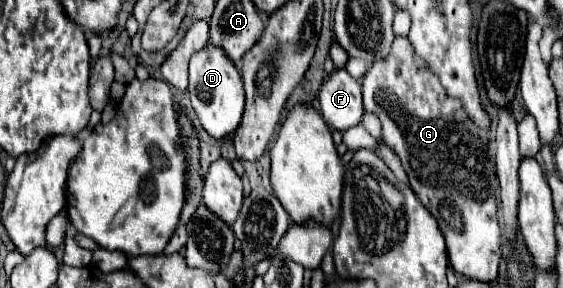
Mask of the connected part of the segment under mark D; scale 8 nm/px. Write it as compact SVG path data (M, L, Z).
M206 44L198 54L194 54L194 58L190 60L188 92L192 98L192 106L200 118L200 124L210 136L224 138L238 128L244 110L244 86L236 64L226 58L222 48Z

